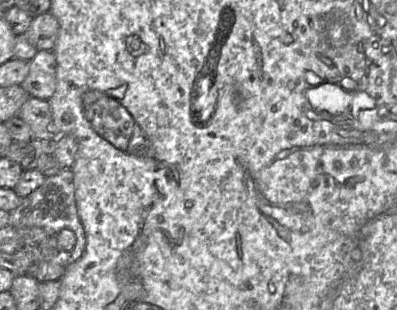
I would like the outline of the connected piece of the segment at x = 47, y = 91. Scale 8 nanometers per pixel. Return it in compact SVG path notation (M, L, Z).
M39 50L29 61L29 73L21 84L31 96L48 100L56 89L56 57L52 50Z

